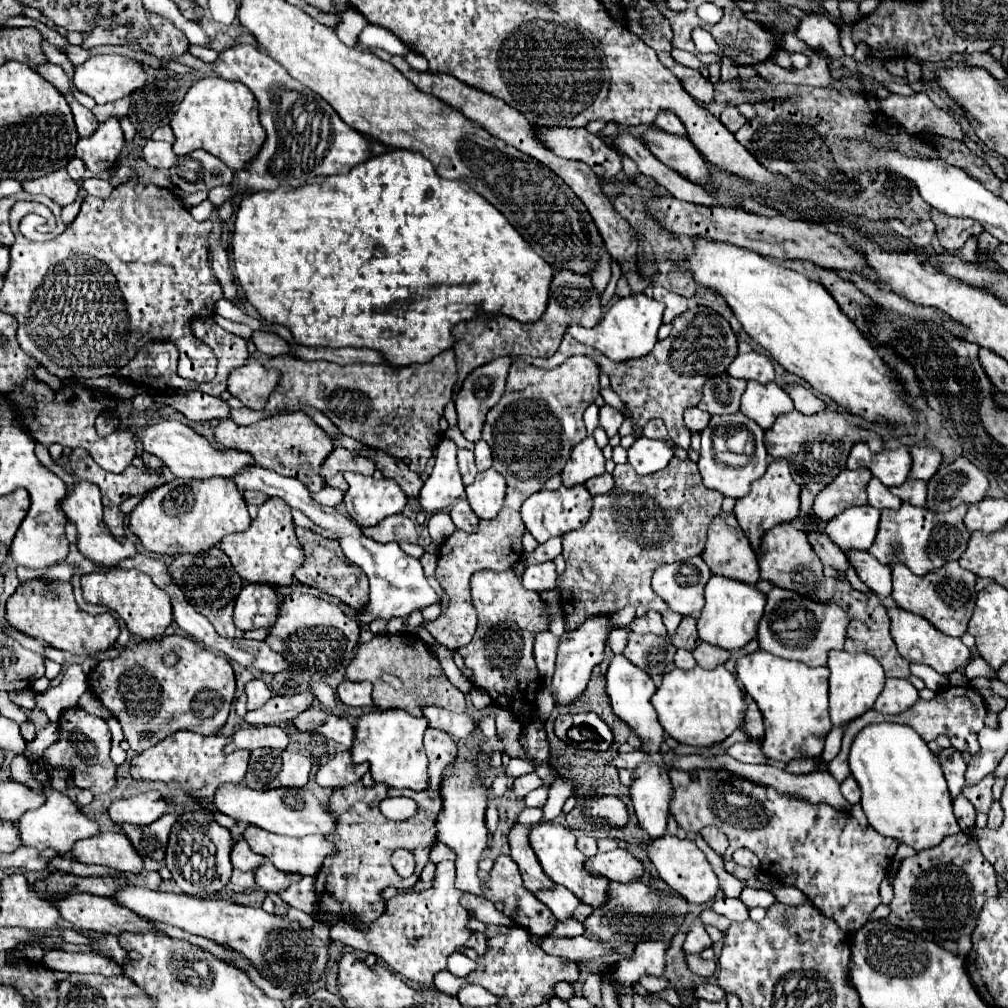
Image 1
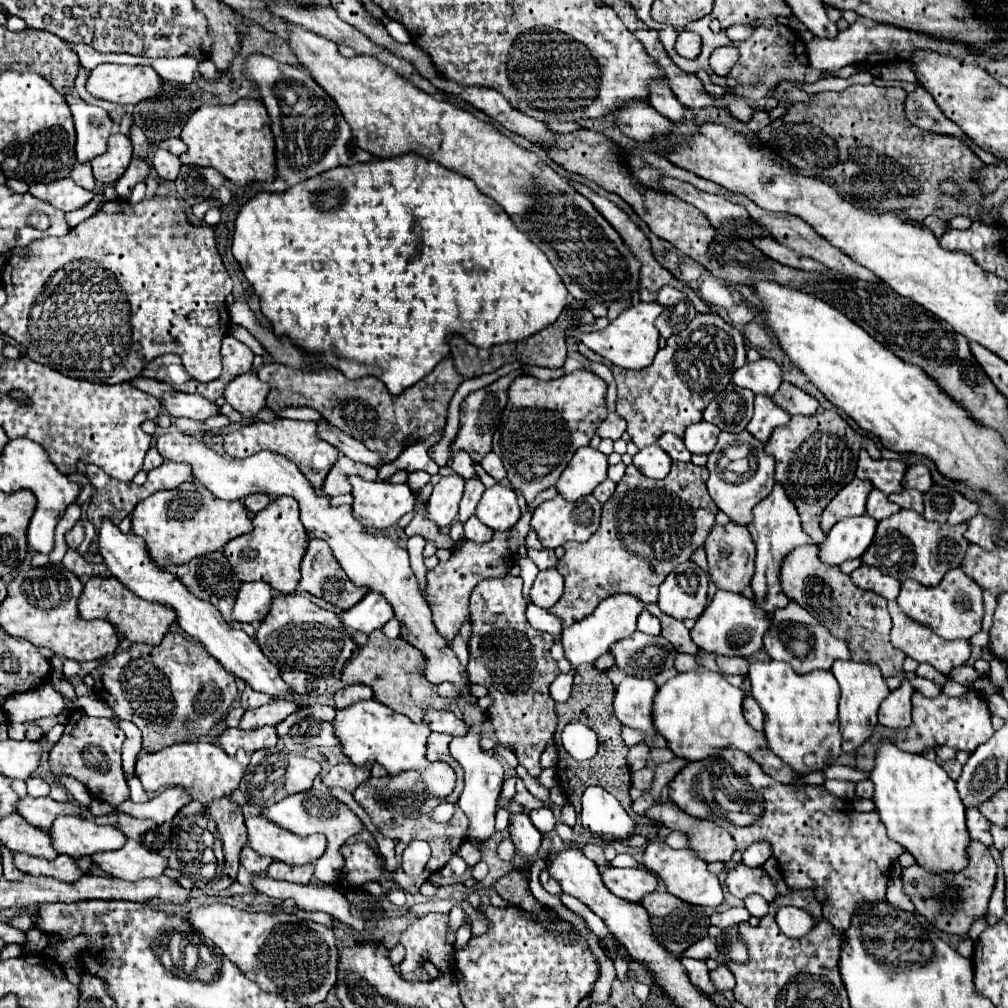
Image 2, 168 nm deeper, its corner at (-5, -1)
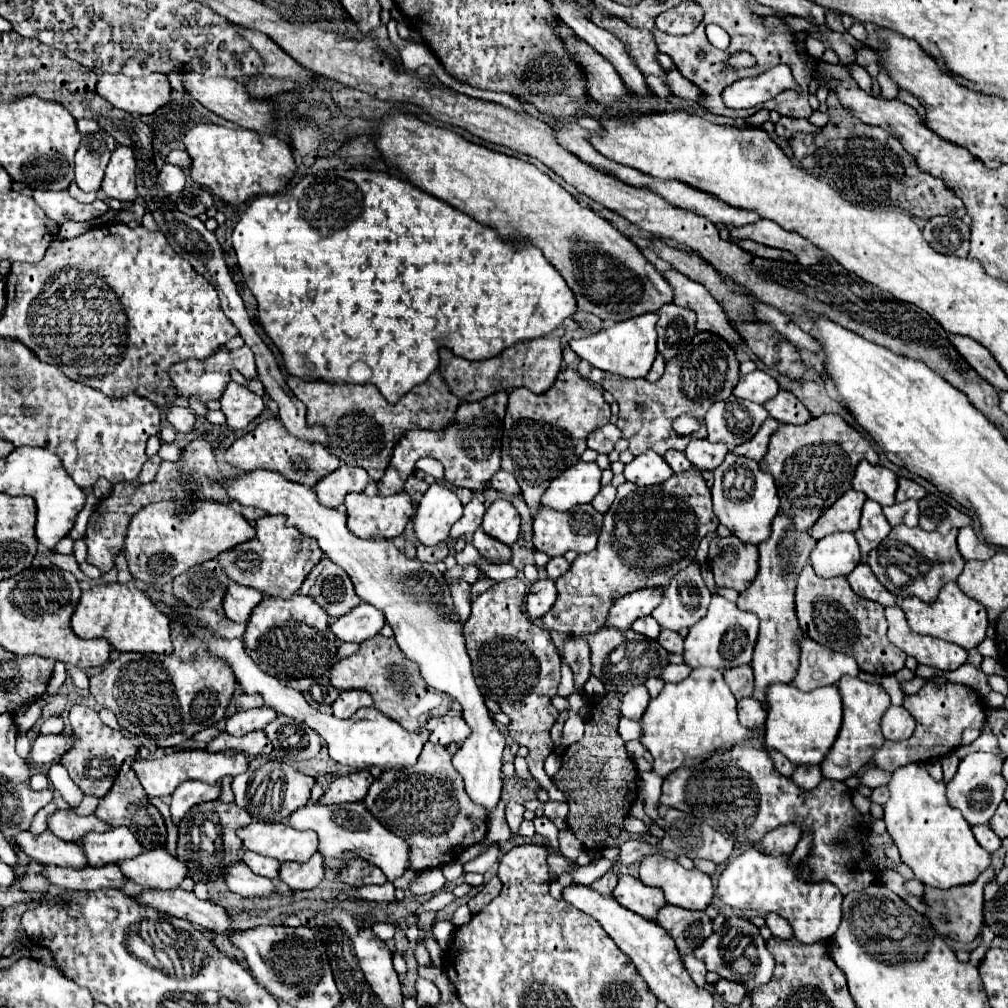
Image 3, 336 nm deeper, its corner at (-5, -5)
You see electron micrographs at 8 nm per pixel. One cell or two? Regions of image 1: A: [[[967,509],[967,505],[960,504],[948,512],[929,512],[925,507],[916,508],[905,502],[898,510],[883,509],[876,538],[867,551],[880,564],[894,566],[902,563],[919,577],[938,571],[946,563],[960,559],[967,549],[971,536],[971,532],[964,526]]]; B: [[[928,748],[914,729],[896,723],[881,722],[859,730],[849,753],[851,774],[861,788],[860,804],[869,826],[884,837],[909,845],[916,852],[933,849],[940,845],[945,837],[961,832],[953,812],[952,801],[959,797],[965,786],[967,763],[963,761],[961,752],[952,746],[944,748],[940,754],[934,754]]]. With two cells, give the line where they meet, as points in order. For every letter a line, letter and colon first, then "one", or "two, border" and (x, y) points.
A: one
B: two, border (937, 754), (936, 758), (939, 761), (946, 781), (948, 795), (952, 800)

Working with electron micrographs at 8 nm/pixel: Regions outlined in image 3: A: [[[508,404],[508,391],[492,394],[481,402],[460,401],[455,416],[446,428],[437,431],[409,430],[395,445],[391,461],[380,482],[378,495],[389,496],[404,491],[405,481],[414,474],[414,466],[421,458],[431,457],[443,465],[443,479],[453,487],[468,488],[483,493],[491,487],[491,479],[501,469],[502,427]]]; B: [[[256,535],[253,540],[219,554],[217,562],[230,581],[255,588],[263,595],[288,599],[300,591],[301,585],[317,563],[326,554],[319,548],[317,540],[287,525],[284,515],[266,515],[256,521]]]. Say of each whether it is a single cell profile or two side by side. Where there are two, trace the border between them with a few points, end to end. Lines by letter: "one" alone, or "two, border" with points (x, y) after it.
A: one
B: one

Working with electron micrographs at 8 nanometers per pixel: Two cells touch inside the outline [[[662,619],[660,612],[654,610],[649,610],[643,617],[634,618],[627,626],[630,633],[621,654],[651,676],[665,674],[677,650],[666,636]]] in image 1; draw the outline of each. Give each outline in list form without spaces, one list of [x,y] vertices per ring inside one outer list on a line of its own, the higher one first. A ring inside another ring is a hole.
[[[649,610],[643,617],[634,618],[627,627],[629,627],[633,633],[640,635],[653,634],[666,636],[667,631],[666,627],[664,627],[664,623],[662,623],[662,619],[660,612]]]
[[[630,631],[621,655],[652,676],[665,674],[668,664],[673,662],[676,650],[677,647],[672,645],[667,636],[640,635]]]

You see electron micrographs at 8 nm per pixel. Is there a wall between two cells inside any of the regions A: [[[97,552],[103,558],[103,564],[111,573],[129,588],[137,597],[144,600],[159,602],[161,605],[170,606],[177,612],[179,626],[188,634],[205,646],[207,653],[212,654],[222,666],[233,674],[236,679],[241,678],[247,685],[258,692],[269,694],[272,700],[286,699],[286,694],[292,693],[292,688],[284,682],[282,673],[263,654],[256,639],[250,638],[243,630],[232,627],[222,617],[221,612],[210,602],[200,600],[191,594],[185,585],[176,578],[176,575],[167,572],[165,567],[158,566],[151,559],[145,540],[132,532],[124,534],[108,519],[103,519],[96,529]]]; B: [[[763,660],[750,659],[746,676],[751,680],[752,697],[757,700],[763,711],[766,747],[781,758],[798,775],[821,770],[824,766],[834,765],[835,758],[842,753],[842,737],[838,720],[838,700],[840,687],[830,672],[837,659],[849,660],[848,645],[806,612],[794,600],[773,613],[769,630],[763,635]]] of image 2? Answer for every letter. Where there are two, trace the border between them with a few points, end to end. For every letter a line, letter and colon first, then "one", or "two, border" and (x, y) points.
A: one
B: two, border (764, 655), (772, 659), (784, 660), (798, 673), (805, 673), (812, 669), (829, 670)

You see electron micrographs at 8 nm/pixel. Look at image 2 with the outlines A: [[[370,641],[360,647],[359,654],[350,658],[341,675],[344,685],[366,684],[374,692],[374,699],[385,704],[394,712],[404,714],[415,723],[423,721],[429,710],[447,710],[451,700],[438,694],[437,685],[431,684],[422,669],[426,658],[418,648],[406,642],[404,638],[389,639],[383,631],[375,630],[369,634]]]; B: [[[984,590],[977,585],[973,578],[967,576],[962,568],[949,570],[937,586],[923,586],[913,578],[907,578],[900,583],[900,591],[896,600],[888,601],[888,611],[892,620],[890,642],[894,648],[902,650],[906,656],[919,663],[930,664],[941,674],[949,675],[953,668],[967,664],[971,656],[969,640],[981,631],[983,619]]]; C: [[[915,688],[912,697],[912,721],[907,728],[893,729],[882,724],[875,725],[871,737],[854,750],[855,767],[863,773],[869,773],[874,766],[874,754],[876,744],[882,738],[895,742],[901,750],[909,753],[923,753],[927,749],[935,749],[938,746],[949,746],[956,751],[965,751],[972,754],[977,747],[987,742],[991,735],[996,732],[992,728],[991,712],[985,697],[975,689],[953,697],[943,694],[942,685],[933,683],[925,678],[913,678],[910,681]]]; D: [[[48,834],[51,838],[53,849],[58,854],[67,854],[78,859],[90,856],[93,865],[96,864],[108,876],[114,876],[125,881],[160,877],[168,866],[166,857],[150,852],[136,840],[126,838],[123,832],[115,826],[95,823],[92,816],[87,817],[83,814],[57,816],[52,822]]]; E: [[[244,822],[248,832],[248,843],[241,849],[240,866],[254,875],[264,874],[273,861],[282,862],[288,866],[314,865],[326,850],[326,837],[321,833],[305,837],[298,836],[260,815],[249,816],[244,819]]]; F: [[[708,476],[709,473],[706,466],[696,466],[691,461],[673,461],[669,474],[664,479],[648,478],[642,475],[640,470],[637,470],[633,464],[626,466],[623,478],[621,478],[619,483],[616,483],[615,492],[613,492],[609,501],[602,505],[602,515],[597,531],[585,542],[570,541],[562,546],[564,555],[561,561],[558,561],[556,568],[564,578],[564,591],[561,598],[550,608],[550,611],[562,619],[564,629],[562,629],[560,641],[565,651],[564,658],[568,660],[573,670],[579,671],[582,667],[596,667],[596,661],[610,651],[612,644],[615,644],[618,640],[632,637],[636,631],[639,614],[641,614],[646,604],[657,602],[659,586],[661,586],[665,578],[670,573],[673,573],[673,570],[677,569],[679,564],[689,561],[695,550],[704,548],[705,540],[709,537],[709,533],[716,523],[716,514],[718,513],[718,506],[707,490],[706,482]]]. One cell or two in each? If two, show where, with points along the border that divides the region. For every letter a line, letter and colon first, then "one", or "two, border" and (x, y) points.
A: one
B: two, border (896, 600), (903, 612), (924, 623), (944, 639), (963, 638), (968, 641)
C: two, border (916, 692), (918, 691), (926, 697), (932, 697), (941, 693)
D: two, border (128, 838), (119, 848), (96, 851), (90, 857)
E: two, border (247, 843), (259, 854), (267, 855), (273, 860)
F: two, border (645, 604), (632, 594), (614, 593), (605, 597), (589, 615), (564, 628)

